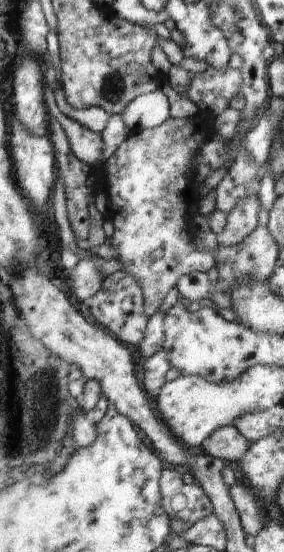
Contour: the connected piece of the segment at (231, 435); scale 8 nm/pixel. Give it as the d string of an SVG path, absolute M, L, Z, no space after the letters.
M222 426L208 436L202 451L213 458L221 459L227 464L235 465L248 450L250 440L246 440L236 426Z

